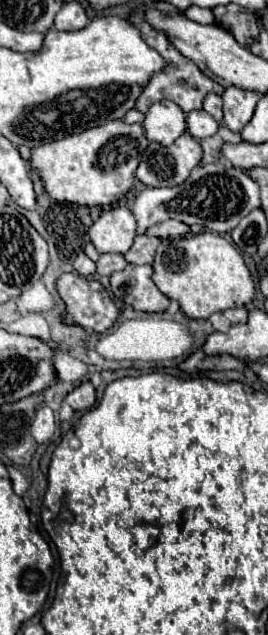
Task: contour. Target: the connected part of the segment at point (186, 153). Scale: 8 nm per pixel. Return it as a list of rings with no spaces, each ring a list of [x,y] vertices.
[[[189,134],[179,136],[171,146],[151,142],[141,156],[137,178],[151,188],[179,186],[203,158],[201,144]]]

